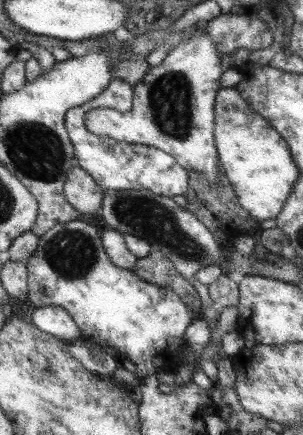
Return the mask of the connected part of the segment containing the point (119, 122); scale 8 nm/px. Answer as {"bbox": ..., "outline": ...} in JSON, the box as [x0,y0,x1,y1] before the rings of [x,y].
{"bbox":[84,22,222,183],"outline":[[[203,22],[194,24],[192,37],[184,37],[174,49],[166,54],[166,59],[158,67],[150,67],[148,73],[144,73],[142,82],[133,86],[132,109],[126,113],[120,113],[110,107],[96,107],[86,113],[84,124],[88,131],[98,136],[105,136],[116,141],[125,141],[133,144],[144,144],[157,147],[171,155],[178,164],[187,171],[200,173],[208,183],[216,183],[220,179],[220,160],[213,134],[215,124],[215,101],[218,90],[221,88],[219,79],[222,77],[221,57],[218,49],[208,33],[202,33]]]}

